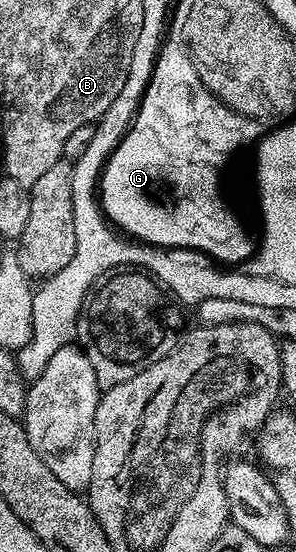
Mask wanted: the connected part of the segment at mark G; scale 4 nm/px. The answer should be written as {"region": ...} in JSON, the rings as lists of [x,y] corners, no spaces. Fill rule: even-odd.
{"region":[[[168,39],[161,44],[140,109],[131,118],[129,125],[132,126],[125,137],[123,134],[119,138],[116,150],[104,164],[98,182],[98,199],[107,203],[108,213],[112,213],[120,225],[128,225],[132,233],[140,233],[140,237],[148,237],[148,241],[200,245],[200,249],[208,249],[208,253],[216,253],[216,257],[236,261],[236,257],[244,257],[244,253],[252,249],[252,241],[248,241],[248,233],[240,229],[240,221],[220,205],[220,197],[216,197],[216,169],[220,169],[220,161],[236,149],[236,141],[252,141],[252,137],[256,137],[256,125],[222,107],[219,99],[202,83],[187,44],[174,40],[180,39]]]}

